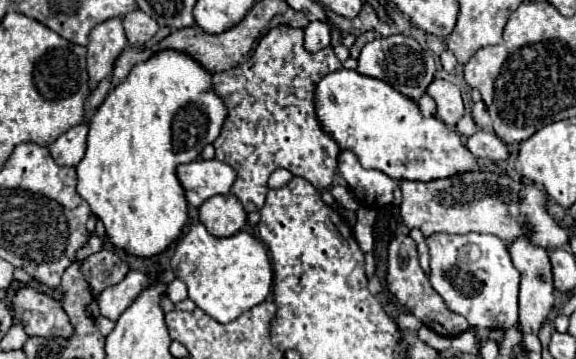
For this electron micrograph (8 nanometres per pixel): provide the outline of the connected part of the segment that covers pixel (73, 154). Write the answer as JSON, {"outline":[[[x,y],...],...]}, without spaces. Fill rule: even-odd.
{"outline":[[[78,124],[74,128],[70,128],[68,132],[64,132],[62,136],[58,136],[48,148],[52,158],[56,160],[56,164],[60,166],[76,166],[86,150],[86,134],[88,134],[88,126],[86,124]]]}

